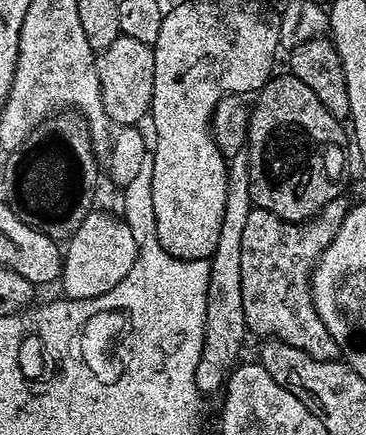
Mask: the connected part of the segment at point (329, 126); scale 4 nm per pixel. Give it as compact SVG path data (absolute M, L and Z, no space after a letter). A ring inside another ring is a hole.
M290 74L272 75L258 89L257 96L259 101L251 108L245 145L249 154L249 194L252 205L261 210L269 210L269 214L277 214L277 218L282 220L302 224L340 195L338 180L342 178L343 167L347 164L348 133L338 118L329 114L325 106L321 106L317 94L313 94L313 90L309 90L301 78Z

